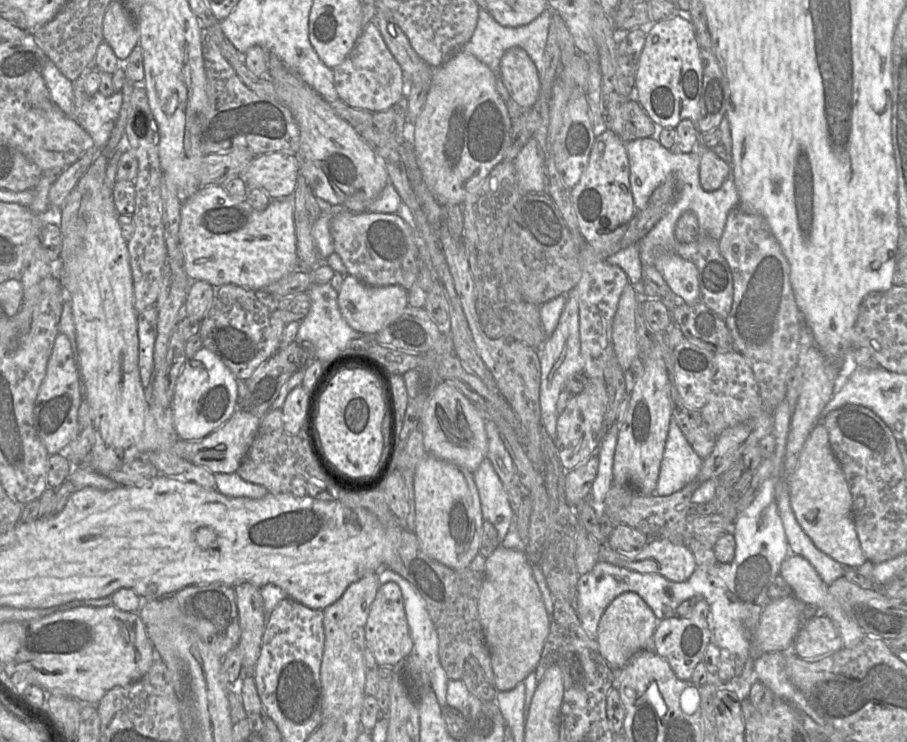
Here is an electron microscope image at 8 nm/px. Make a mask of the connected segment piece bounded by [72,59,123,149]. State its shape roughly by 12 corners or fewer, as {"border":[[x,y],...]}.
{"border":[[95,59],[73,82],[72,117],[106,146],[123,103],[121,91],[85,92]]}

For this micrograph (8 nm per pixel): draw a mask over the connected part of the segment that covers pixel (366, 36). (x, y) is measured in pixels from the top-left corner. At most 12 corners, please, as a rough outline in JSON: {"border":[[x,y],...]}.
{"border":[[373,21],[333,68],[338,99],[371,113],[406,94]]}

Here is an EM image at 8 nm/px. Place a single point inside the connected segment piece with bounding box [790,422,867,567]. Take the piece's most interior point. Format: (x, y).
(820, 496)

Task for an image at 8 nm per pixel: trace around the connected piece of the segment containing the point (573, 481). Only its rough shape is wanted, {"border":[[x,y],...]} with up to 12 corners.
{"border":[[598,455],[568,470],[565,498],[570,506],[589,500]]}

